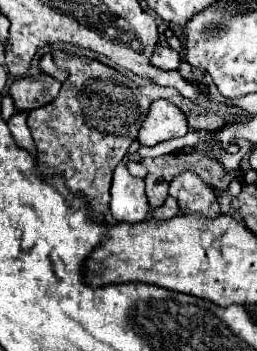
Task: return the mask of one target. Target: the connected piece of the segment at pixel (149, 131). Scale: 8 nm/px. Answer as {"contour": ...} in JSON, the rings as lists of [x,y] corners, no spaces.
{"contour":[[[158,99],[150,105],[150,113],[140,129],[138,141],[142,145],[156,145],[174,137],[184,137],[188,131],[188,121],[184,113],[170,101]]]}

